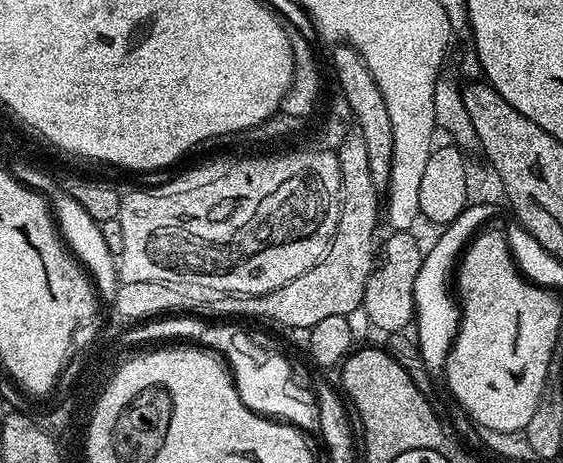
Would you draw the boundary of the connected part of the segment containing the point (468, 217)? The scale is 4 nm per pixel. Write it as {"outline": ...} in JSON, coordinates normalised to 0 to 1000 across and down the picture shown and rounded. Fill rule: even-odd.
{"outline":[[[872,443],[828,445],[815,462],[815,471],[808,471],[782,495],[783,512],[764,536],[760,529],[755,544],[744,583],[744,600],[737,600],[737,661],[741,663],[737,732],[762,806],[789,806],[790,778],[796,773],[805,734],[812,726],[815,657],[806,633],[805,639],[798,633],[798,613],[801,622],[801,607],[808,596],[808,572],[829,529],[838,521],[844,503],[860,486],[854,482],[877,458],[879,449]]]}

